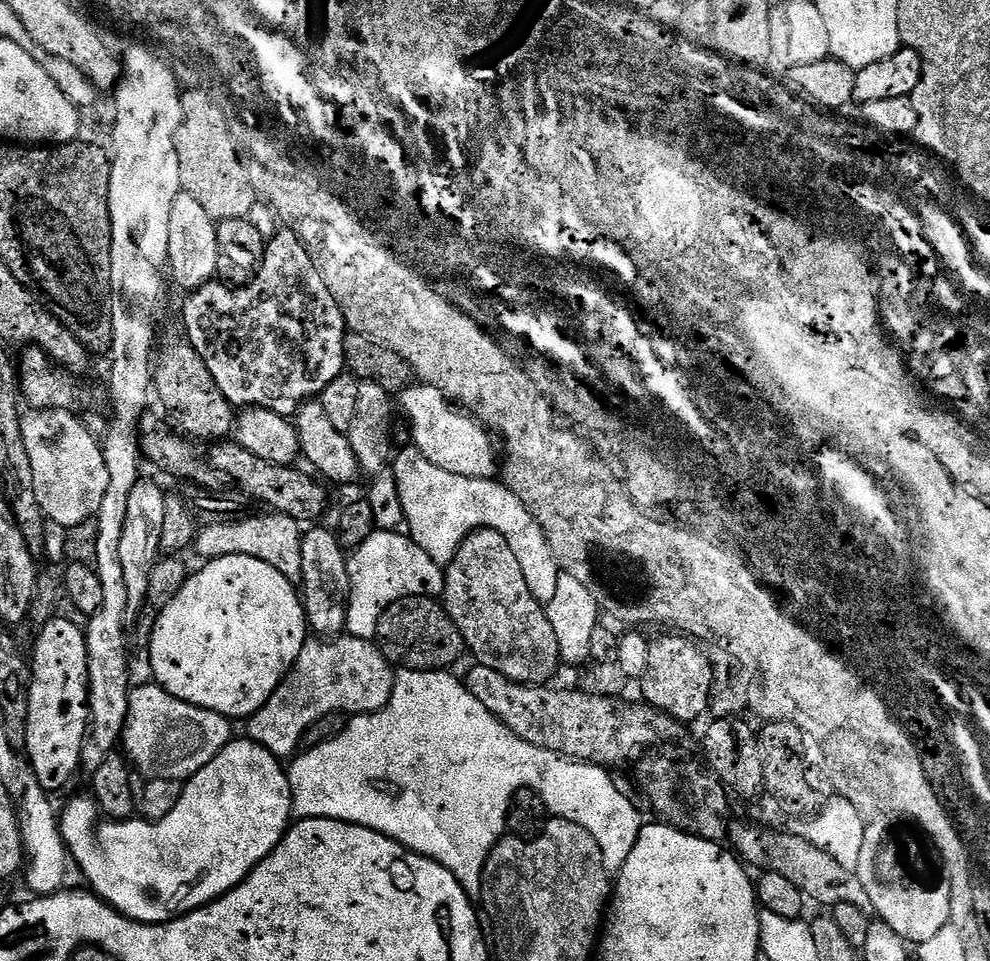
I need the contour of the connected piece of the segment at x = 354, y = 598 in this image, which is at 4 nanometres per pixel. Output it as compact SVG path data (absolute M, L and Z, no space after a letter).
M377 530L372 533L362 546L358 546L348 556L348 573L350 574L350 598L348 599L348 626L347 635L357 636L363 640L375 641L376 627L382 618L382 614L391 604L398 602L407 596L431 596L433 598L443 597L444 594L444 568L422 550L407 535L399 536L396 532L383 532Z

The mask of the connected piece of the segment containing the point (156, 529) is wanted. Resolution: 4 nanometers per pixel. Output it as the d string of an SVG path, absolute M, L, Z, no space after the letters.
M139 482L131 490L127 503L126 522L119 543L119 561L122 564L123 581L126 582L125 618L135 621L146 602L146 590L150 590L150 570L161 559L160 535L162 522L166 522L166 492L156 484Z

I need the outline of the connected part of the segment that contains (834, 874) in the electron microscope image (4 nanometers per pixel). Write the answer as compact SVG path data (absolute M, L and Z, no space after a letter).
M733 823L730 828L731 840L735 855L745 865L757 864L760 870L777 872L790 878L790 882L794 882L794 886L798 886L809 901L817 900L825 906L847 902L849 906L858 906L863 912L873 911L870 894L866 894L862 878L858 878L853 869L830 858L826 850L818 850L818 846L806 842L799 834L792 833L791 836L788 832L767 832L756 824Z

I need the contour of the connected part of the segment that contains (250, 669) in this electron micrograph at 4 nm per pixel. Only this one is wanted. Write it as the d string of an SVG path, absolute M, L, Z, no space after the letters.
M223 556L217 560L209 560L200 567L204 568L198 569L197 572L195 569L189 575L182 590L178 590L174 594L174 598L168 603L166 610L162 610L162 614L156 619L152 640L147 646L146 655L148 655L149 662L152 663L152 672L156 675L153 676L155 683L168 691L171 696L190 706L198 706L202 710L222 714L233 722L239 722L240 719L243 721L245 718L253 716L268 701L270 694L274 694L274 690L284 680L285 674L292 669L292 664L298 658L304 641L309 639L310 629L308 620L304 616L304 601L297 585L289 577L278 574L278 570L274 570L274 566L266 566L266 562L258 562L258 558Z

